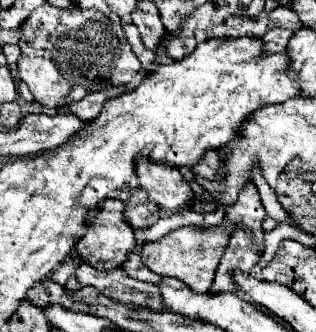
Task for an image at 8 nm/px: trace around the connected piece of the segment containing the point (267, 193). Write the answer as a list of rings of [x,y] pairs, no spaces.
[[[258,165],[252,169],[252,174],[253,183],[256,185],[260,193],[262,204],[264,205],[267,215],[275,219],[277,222],[289,224],[288,213],[286,213],[286,211],[280,205],[274,193],[274,190],[262,176]]]

